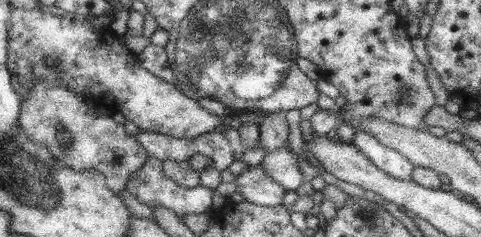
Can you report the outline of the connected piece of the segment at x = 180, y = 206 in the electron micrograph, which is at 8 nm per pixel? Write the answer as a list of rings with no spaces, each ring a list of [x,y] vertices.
[[[149,156],[148,161],[142,165],[142,169],[138,169],[136,173],[132,173],[128,179],[128,183],[125,187],[136,199],[140,200],[144,205],[148,207],[154,207],[154,205],[160,205],[162,207],[168,207],[172,209],[178,215],[179,218],[186,217],[186,215],[198,215],[211,209],[212,195],[214,195],[213,189],[208,189],[202,185],[198,185],[193,188],[185,188],[178,185],[172,179],[168,179],[164,175],[164,163],[162,160],[154,156]]]

